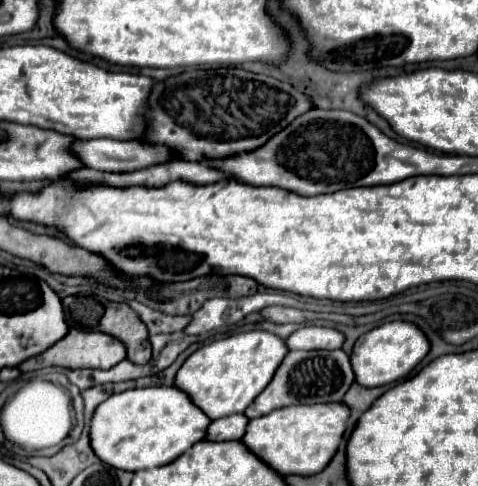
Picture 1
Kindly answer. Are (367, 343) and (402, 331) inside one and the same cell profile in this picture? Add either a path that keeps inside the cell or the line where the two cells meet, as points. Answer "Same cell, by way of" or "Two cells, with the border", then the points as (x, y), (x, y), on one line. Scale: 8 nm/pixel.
Same cell, by way of (370, 340), (391, 328)

